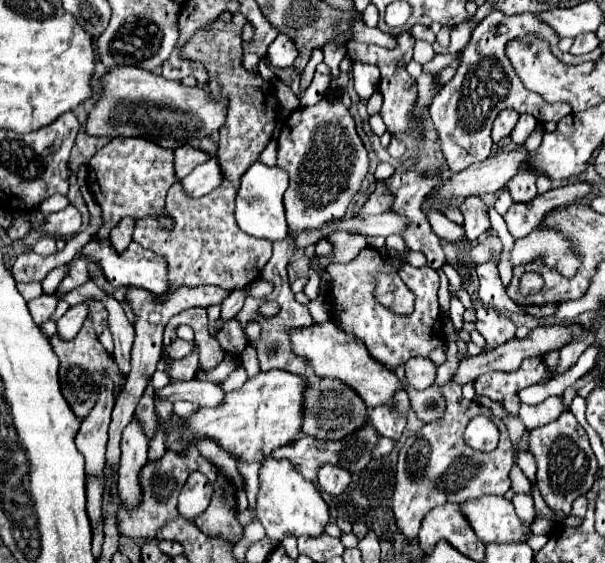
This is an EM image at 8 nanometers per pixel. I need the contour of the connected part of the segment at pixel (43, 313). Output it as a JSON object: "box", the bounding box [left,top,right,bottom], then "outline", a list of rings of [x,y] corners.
{"box":[28,293,58,325],"outline":[[[44,293],[42,297],[38,297],[38,299],[34,299],[34,301],[28,303],[30,313],[32,313],[32,319],[34,319],[38,325],[42,325],[44,321],[48,321],[48,319],[52,317],[56,305],[58,305],[58,297],[46,295],[46,293]]]}

